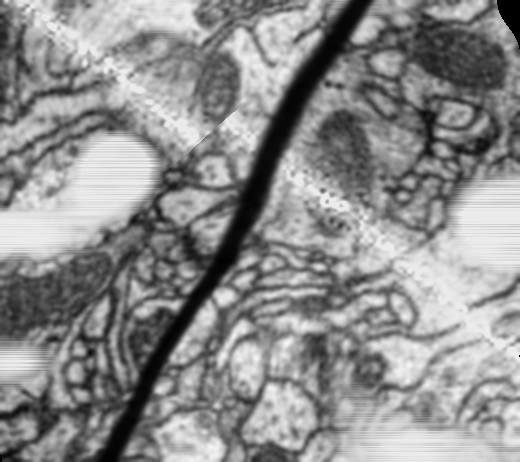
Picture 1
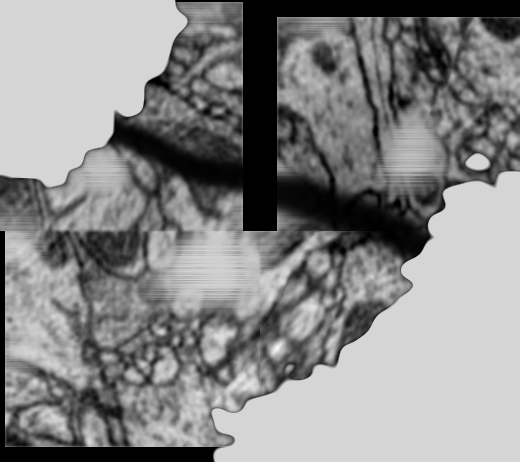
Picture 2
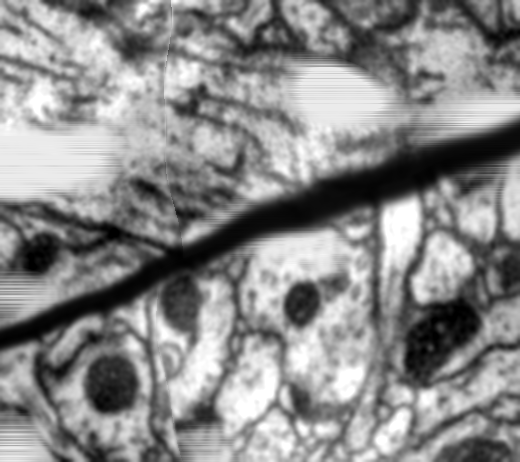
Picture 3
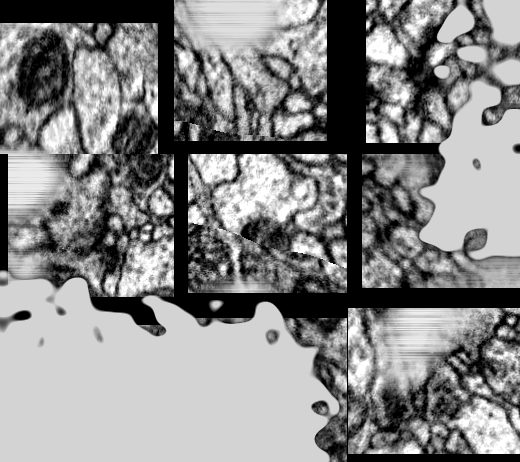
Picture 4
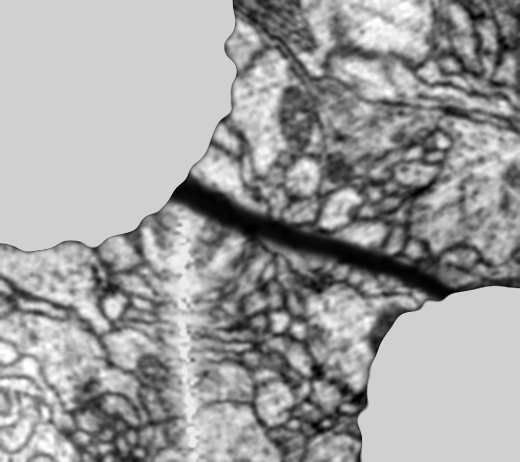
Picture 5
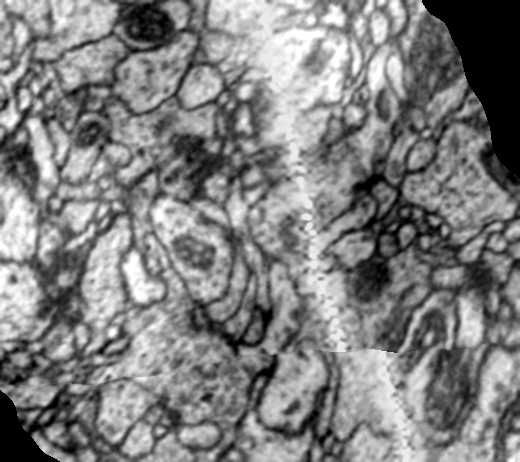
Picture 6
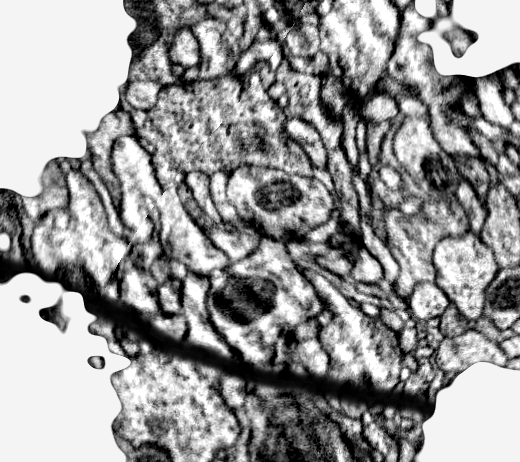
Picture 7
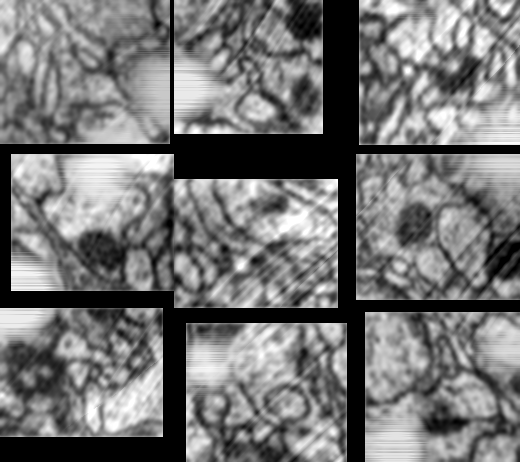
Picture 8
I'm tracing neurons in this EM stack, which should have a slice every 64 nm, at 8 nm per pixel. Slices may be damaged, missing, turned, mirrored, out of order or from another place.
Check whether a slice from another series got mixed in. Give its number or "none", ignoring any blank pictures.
3

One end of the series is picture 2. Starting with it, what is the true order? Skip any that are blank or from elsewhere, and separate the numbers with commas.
2, 1, 5, 7, 6, 8, 4

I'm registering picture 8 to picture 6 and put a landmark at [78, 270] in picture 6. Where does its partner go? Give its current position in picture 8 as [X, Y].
[315, 64]

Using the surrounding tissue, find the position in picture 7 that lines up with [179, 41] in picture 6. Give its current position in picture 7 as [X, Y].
[478, 308]

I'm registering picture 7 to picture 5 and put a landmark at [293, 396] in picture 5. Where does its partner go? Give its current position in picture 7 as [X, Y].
[416, 315]

